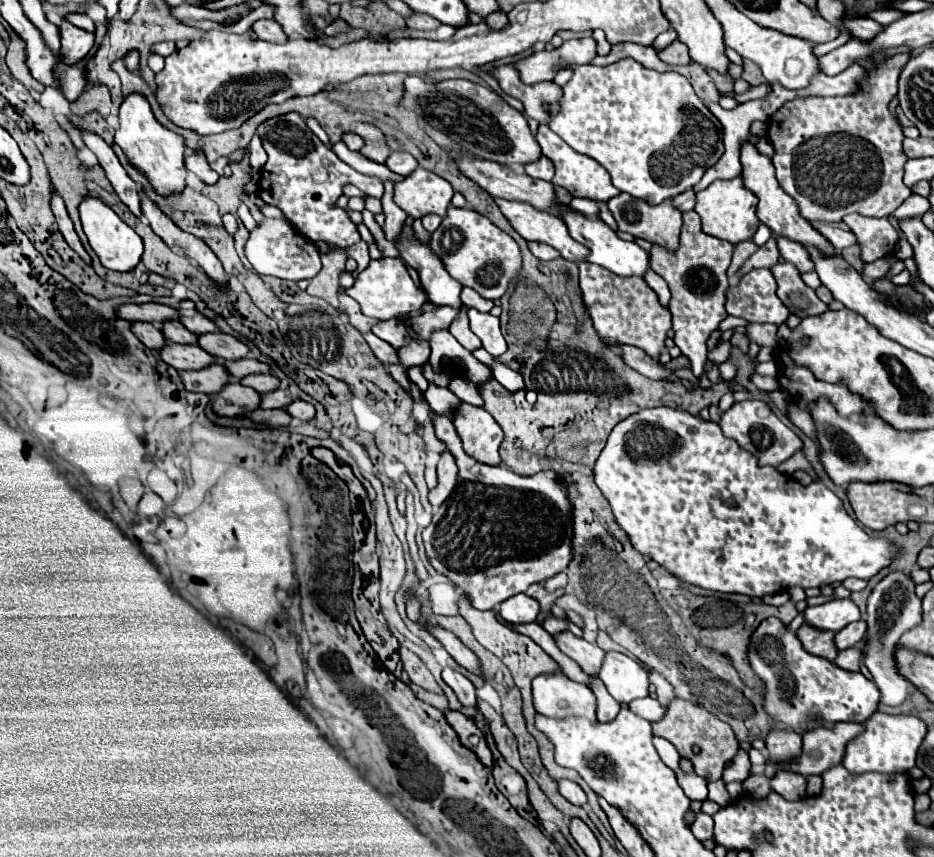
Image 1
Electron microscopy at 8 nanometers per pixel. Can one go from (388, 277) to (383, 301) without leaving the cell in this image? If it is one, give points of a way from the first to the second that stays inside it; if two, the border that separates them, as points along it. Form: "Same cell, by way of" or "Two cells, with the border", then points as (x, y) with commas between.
Same cell, by way of (392, 292)

